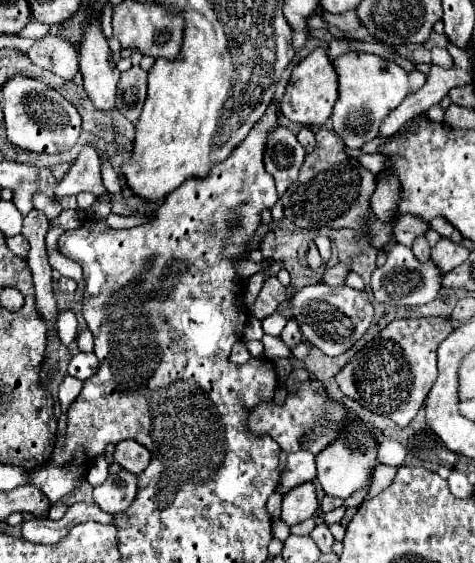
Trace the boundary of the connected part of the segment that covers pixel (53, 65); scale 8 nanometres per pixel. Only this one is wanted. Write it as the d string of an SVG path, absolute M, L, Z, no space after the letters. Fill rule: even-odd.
M49 35L49 37L35 41L35 45L27 51L27 57L35 65L39 65L63 79L71 79L79 71L79 53L63 37Z

